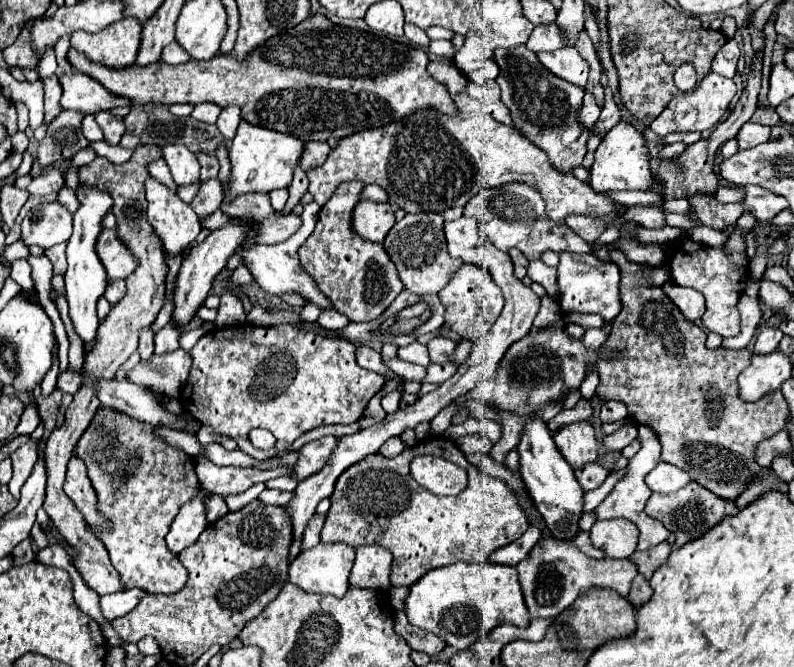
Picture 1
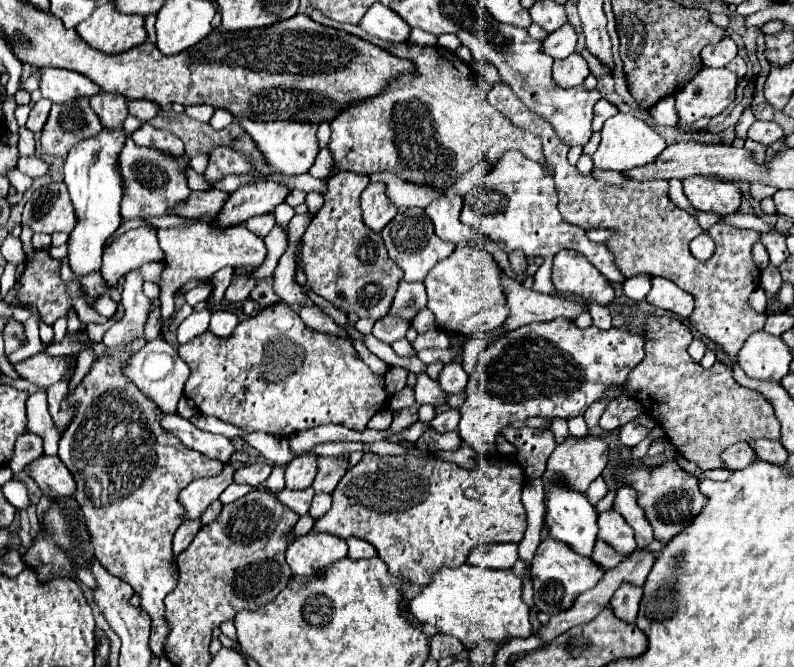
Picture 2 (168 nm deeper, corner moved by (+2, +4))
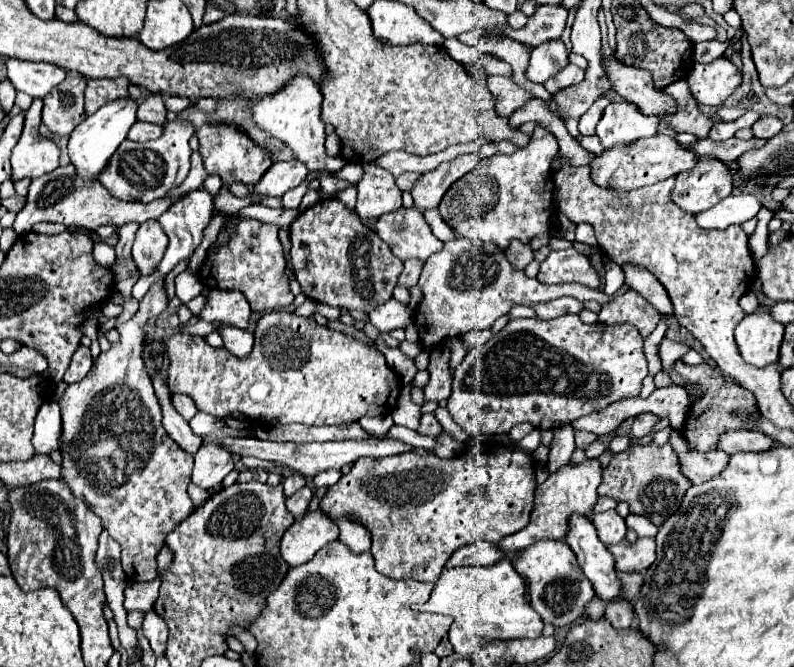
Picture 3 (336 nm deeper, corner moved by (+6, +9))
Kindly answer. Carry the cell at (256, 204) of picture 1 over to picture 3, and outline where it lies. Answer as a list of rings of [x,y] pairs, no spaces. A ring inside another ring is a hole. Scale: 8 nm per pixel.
[[[71,165],[57,167],[55,171],[33,179],[27,195],[25,207],[17,213],[15,219],[15,231],[17,235],[27,235],[35,223],[49,221],[49,223],[63,223],[65,227],[77,225],[85,229],[97,229],[101,225],[125,225],[129,221],[149,221],[157,219],[161,213],[165,213],[173,203],[177,203],[181,197],[163,197],[151,203],[141,203],[141,201],[121,201],[115,199],[101,183],[83,183]]]

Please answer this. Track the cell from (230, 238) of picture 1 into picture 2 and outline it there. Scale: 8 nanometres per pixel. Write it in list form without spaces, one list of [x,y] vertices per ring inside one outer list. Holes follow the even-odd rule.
[[[261,180],[255,184],[245,184],[227,198],[217,218],[217,224],[225,228],[225,226],[241,224],[249,220],[251,216],[267,214],[277,204],[285,202],[289,192],[291,192],[289,186],[275,180]]]

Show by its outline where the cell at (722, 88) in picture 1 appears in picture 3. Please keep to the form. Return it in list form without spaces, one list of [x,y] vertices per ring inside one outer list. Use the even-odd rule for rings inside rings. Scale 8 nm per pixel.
[[[719,57],[709,65],[697,63],[687,81],[691,95],[699,105],[723,105],[741,85],[741,71],[729,59]]]

